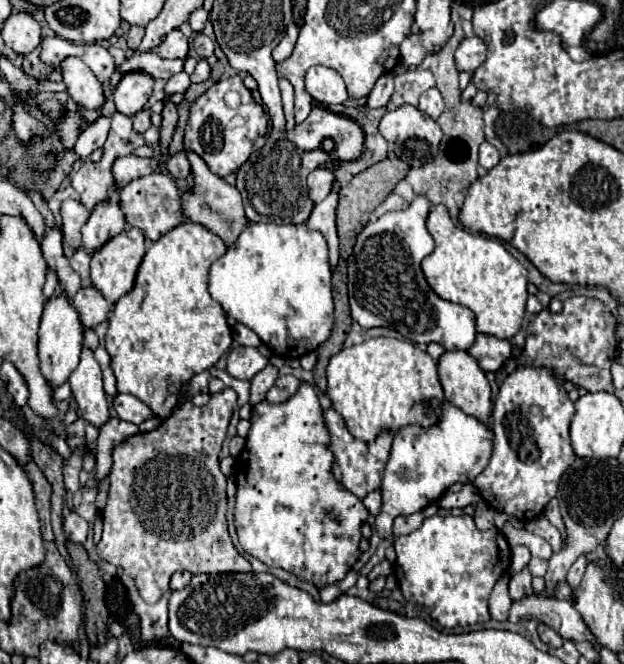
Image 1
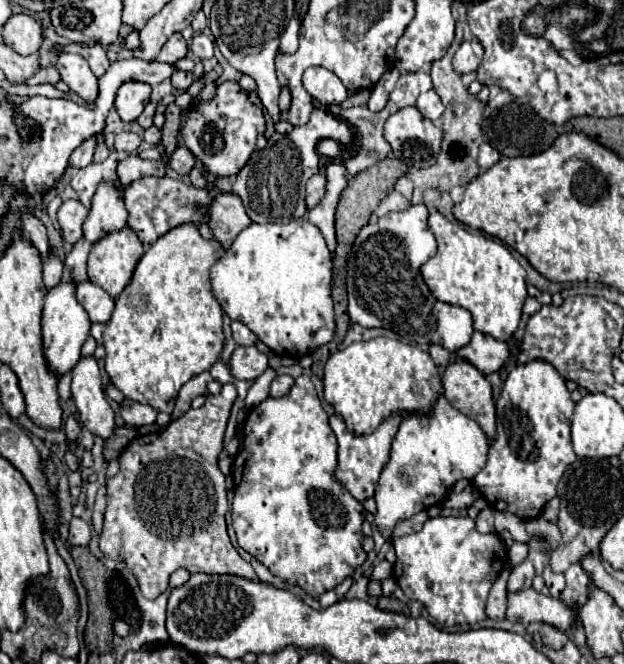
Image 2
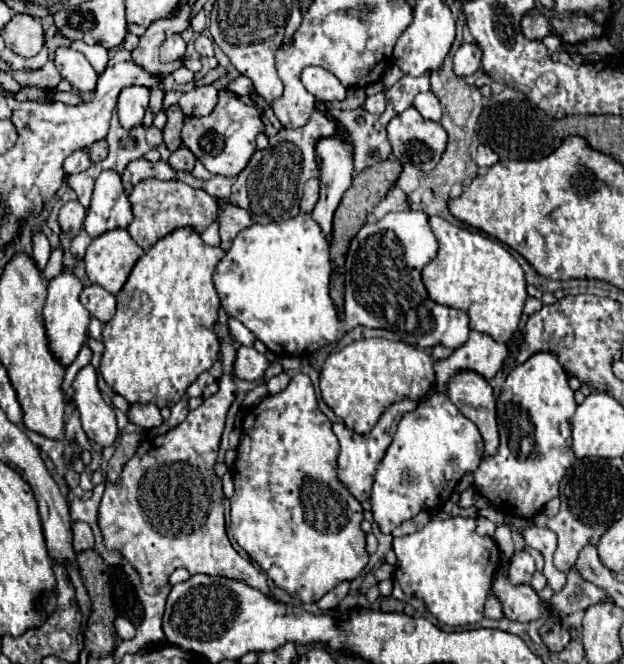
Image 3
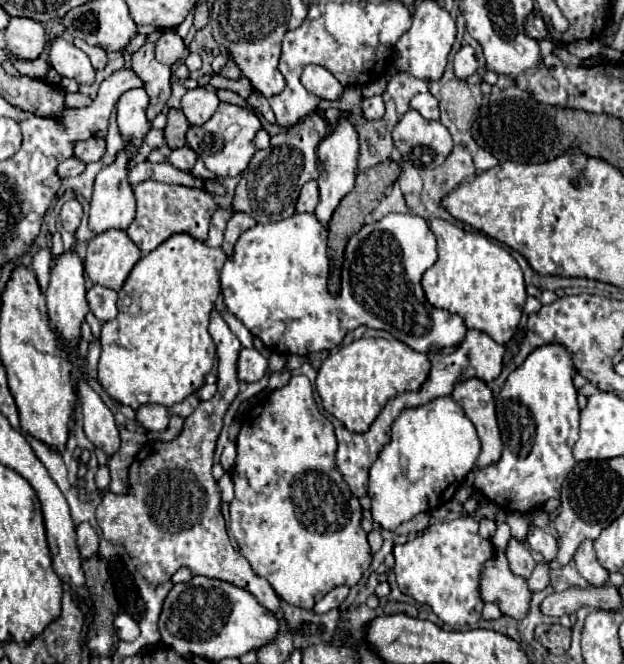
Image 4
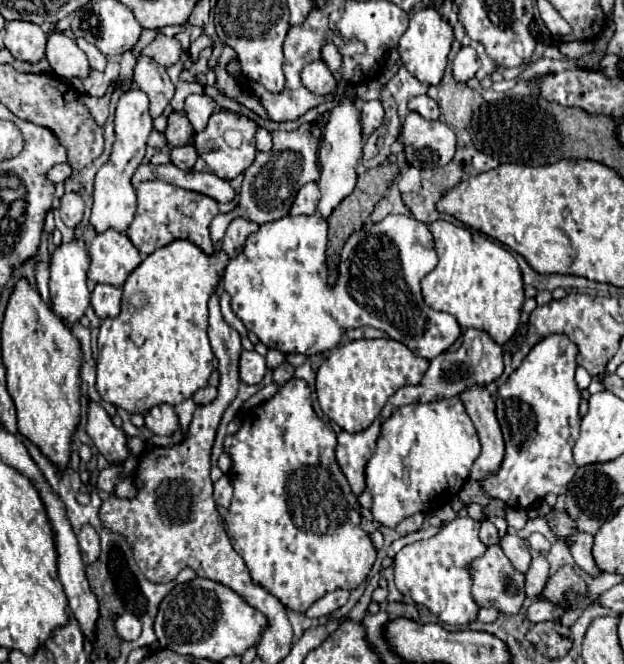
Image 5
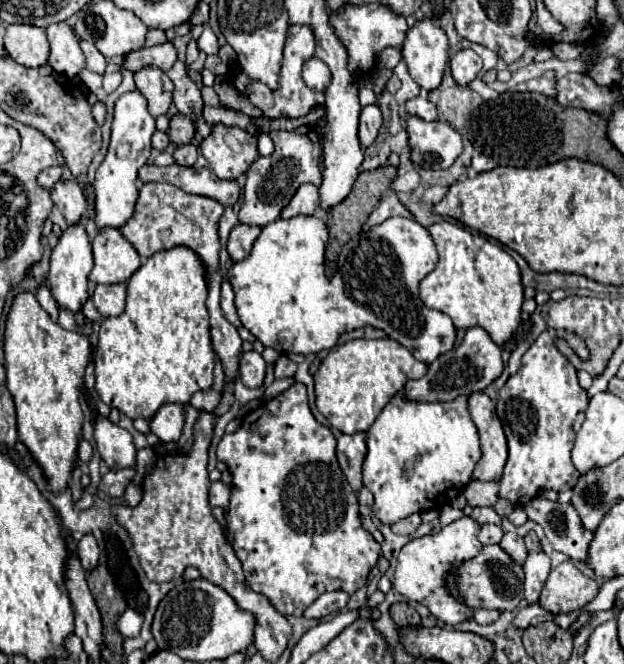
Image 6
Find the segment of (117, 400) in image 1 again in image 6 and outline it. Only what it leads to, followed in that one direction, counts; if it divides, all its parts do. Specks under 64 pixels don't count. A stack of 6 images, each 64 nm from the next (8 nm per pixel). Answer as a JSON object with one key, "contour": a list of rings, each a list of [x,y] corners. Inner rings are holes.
{"contour":[[[164,404],[158,408],[158,412],[148,420],[150,430],[162,440],[162,442],[174,442],[182,434],[184,426],[184,408],[180,404]]]}

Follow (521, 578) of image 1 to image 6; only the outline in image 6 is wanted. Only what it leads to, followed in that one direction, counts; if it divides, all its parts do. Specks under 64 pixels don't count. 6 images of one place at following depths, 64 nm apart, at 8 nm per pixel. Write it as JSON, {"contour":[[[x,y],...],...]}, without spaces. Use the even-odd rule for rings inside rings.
{"contour":[[[506,532],[506,534],[502,536],[500,546],[504,548],[504,552],[506,552],[516,564],[524,564],[524,562],[526,562],[528,550],[526,550],[526,546],[524,546],[524,540],[522,540],[518,534]]]}

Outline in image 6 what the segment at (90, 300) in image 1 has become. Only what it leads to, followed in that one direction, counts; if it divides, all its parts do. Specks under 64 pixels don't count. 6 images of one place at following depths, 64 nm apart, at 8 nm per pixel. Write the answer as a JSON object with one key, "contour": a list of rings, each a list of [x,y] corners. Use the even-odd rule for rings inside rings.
{"contour":[[[98,284],[92,302],[104,318],[120,316],[124,312],[124,302],[126,302],[126,284],[108,284],[108,286]]]}

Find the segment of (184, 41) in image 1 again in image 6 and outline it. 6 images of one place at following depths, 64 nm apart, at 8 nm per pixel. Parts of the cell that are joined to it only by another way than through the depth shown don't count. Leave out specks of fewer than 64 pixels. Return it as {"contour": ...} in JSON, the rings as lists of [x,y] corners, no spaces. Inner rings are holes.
{"contour":[[[164,42],[164,44],[156,44],[152,48],[140,48],[136,52],[130,52],[128,56],[124,56],[124,66],[132,72],[136,72],[136,68],[142,68],[144,64],[152,64],[162,68],[164,72],[172,68],[172,64],[176,62],[176,46],[172,42]]]}

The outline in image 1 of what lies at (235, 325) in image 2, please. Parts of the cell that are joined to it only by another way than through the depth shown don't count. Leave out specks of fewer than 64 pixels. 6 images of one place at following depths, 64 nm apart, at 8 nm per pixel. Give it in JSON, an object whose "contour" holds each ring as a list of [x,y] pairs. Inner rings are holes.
{"contour":[[[236,324],[232,328],[232,338],[236,344],[242,344],[242,346],[260,346],[262,344],[258,334],[252,332],[250,328],[246,328],[244,324]]]}

